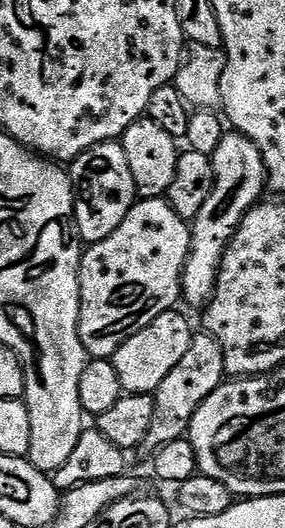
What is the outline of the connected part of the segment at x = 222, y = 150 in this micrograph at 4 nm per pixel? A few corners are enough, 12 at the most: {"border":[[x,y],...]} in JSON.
{"border":[[224,132],[215,182],[191,225],[184,302],[210,301],[227,245],[264,196],[267,168]]}

